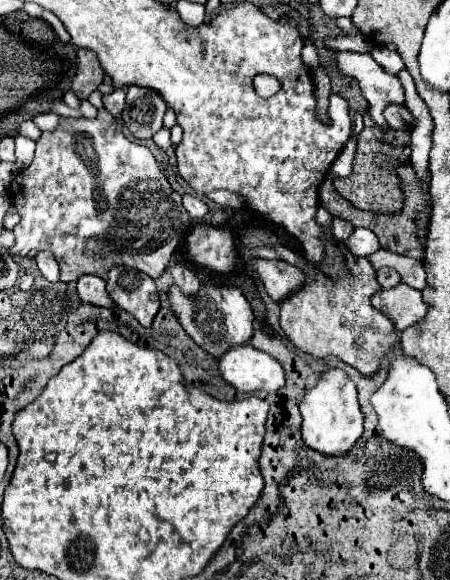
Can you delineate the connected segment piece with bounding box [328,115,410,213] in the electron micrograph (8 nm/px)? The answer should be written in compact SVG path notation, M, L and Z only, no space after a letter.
M366 115L364 129L358 135L352 175L338 177L330 171L328 179L334 183L336 191L358 209L380 211L380 213L398 213L402 209L402 191L400 191L400 179L394 169L396 169L398 161L404 161L408 157L410 157L410 137L406 137L404 131L394 131L394 129L384 133Z

